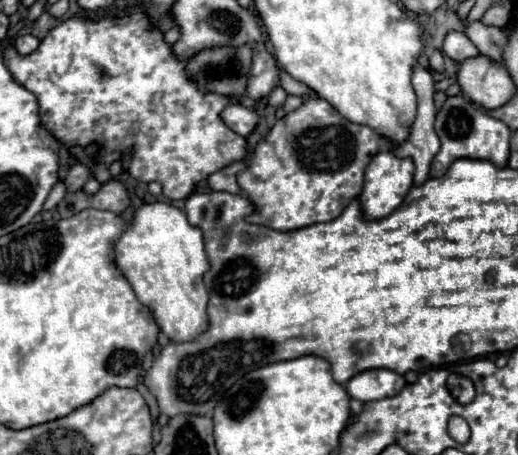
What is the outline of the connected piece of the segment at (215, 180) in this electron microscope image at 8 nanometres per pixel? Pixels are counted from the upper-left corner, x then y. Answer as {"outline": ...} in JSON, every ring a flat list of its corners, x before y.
{"outline":[[233,162,217,172,213,172,207,182,209,182,209,188,211,190,223,190,223,192,231,192,231,194,237,194,241,192,237,188,237,172,241,172,241,168,245,168,245,162]]}

